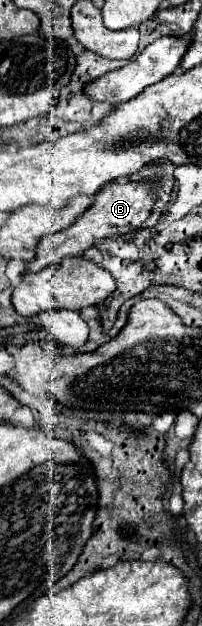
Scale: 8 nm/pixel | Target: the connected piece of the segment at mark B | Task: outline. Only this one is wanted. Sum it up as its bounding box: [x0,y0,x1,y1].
[26,179,156,273]

